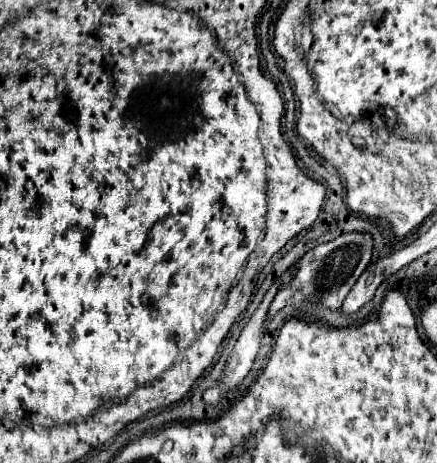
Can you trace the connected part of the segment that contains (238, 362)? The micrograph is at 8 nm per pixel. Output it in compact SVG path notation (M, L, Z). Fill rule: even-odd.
M295 265L289 267L281 277L275 279L275 283L273 283L273 285L269 287L269 291L265 293L261 305L257 307L257 311L253 313L251 321L249 321L249 323L245 325L245 329L241 331L241 335L239 335L239 339L237 339L237 343L235 343L235 347L233 347L233 353L231 353L229 359L227 359L225 379L223 379L217 387L207 389L207 391L203 393L203 401L205 401L207 405L215 405L227 389L231 389L231 387L235 387L237 383L241 383L241 381L247 377L247 373L251 371L253 361L255 361L255 357L259 355L259 349L261 349L261 345L263 345L263 337L265 337L265 333L267 333L267 311L269 311L269 307L271 307L277 291L279 291L281 287L289 285L289 281L293 279L295 271L297 271Z

